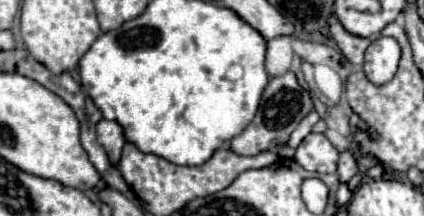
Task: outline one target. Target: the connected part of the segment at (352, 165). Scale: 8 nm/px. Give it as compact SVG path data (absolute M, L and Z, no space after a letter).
M342 152L340 154L340 160L338 160L338 178L340 178L340 184L346 184L356 172L358 172L358 162L354 158L352 152Z

